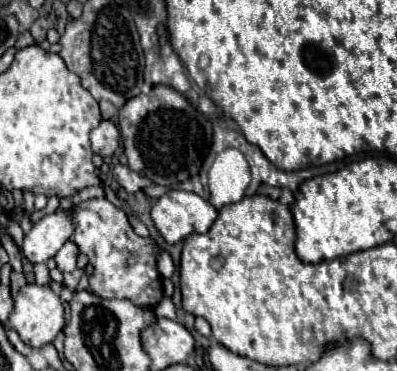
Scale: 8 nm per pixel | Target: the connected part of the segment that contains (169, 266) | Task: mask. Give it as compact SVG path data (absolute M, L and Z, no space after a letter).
M163 247L159 249L159 255L157 255L157 269L159 269L159 273L161 273L163 277L171 277L171 275L173 275L173 269L175 269L169 251L165 251Z

